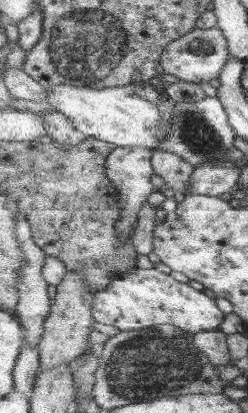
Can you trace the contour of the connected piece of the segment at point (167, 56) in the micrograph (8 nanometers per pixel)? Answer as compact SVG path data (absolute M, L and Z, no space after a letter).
M217 26L211 29L196 29L184 38L170 43L163 51L161 65L165 73L179 78L180 81L197 85L212 81L212 79L220 79L230 58L227 37Z

